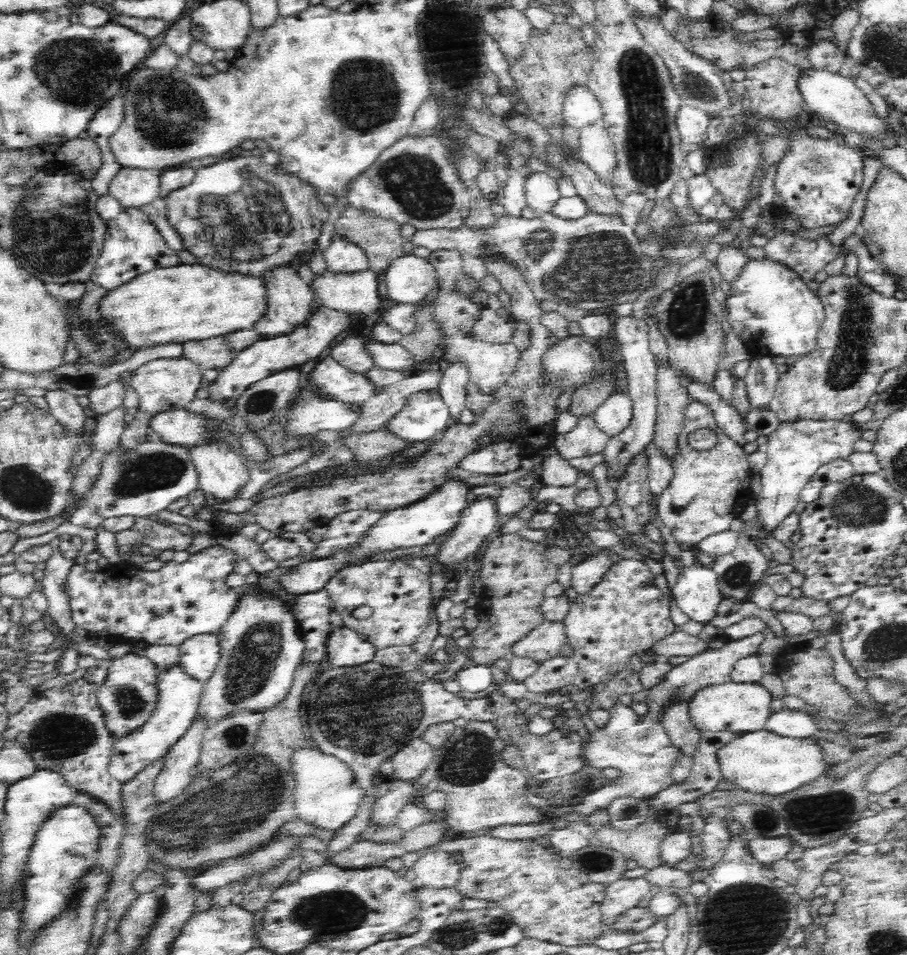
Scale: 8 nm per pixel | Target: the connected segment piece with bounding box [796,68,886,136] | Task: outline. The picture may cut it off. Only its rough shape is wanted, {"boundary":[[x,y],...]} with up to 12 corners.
{"boundary":[[810,68],[796,81],[825,121],[876,136],[886,120],[854,80]]}

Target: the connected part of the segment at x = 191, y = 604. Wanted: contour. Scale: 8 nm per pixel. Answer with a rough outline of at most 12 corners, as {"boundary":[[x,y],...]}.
{"boundary":[[245,556],[74,565],[73,621],[109,642],[218,636]]}

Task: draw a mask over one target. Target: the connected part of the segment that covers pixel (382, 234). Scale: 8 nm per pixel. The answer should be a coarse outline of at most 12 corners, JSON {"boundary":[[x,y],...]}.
{"boundary":[[352,206],[335,230],[385,274],[404,255],[400,226]]}

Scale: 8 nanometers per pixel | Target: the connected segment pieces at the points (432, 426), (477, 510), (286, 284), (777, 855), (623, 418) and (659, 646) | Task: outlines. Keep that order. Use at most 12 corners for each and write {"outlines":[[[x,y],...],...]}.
{"outlines":[[[438,391],[418,392],[385,429],[411,443],[430,442],[448,428]],[[472,499],[439,550],[436,569],[498,533],[495,501]],[[293,268],[268,272],[260,340],[290,336],[313,315],[313,293]],[[750,837],[748,855],[764,866],[784,859],[786,837]],[[614,393],[594,412],[598,428],[611,439],[633,417],[629,393]],[[685,631],[656,640],[649,650],[657,655],[695,656],[705,642]]]}

